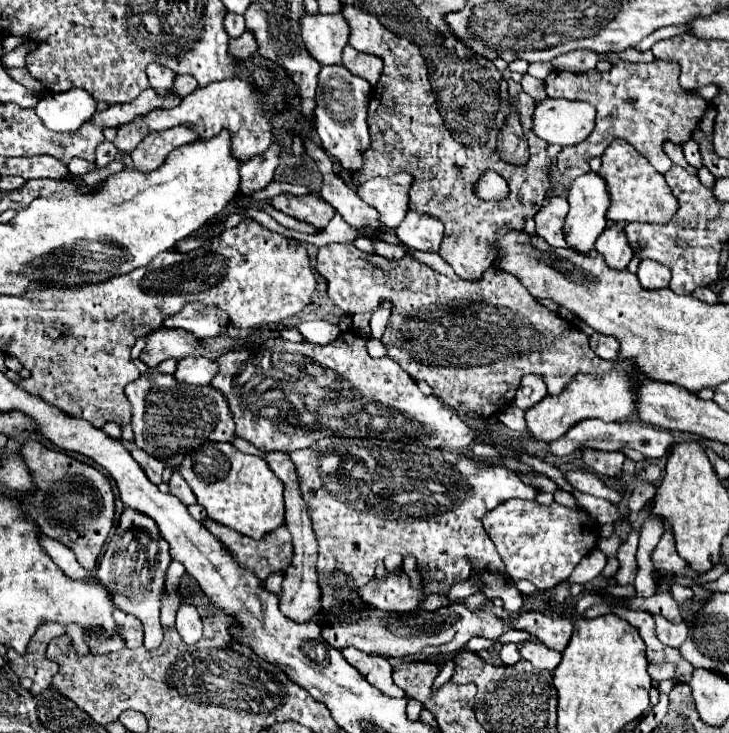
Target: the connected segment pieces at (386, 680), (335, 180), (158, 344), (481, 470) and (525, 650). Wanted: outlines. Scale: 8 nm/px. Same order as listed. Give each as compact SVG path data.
M344 647L342 655L352 667L356 667L360 671L360 675L370 685L380 689L384 695L388 695L388 697L402 697L404 695L404 691L392 679L394 667L390 665L390 661L386 657L370 655L370 653L364 653L356 647Z
M304 139L304 149L306 149L306 155L316 159L318 169L324 173L324 181L322 181L322 197L324 197L324 201L330 203L344 217L346 223L350 223L357 230L365 229L366 226L370 230L385 228L380 223L379 213L376 209L366 205L356 195L356 189L346 185L334 173L334 169L332 169L334 163L328 159L328 155L326 155L326 151L322 151L322 147L318 147L310 139Z
M154 329L146 337L140 359L148 367L156 367L166 359L184 359L196 355L198 339L184 329Z
M326 437L308 449L292 451L290 457L298 469L302 499L310 511L312 529L320 547L316 573L330 577L342 573L352 589L360 589L370 583L374 579L376 563L384 561L390 553L416 557L418 571L426 583L436 581L452 587L468 581L472 571L506 575L504 561L496 555L480 519L508 499L534 501L540 493L538 487L524 483L520 475L508 467L480 463L464 453L416 447L400 441Z
M540 641L524 643L520 647L520 657L530 661L534 667L540 667L540 669L546 669L546 671L554 671L562 661L562 655L558 651L544 647Z

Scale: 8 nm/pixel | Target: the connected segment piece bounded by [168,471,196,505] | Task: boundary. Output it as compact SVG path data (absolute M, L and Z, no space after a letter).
M178 471L173 472L168 485L171 494L176 495L184 505L196 504L196 497L194 497L192 489L190 489L189 485Z

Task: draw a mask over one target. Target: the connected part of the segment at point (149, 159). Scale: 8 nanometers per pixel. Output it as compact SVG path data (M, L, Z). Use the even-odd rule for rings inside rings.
M174 127L174 129L160 131L160 133L150 133L130 153L130 157L132 157L132 163L138 171L150 173L150 171L158 169L176 147L182 147L182 145L192 143L196 139L198 139L196 133L188 127Z

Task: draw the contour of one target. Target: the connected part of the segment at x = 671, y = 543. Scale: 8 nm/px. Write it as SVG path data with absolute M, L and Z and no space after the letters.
M668 529L662 535L656 549L652 551L652 563L658 571L668 571L672 575L688 569L688 563L684 563L684 559L680 559L680 555L676 551L676 539Z

